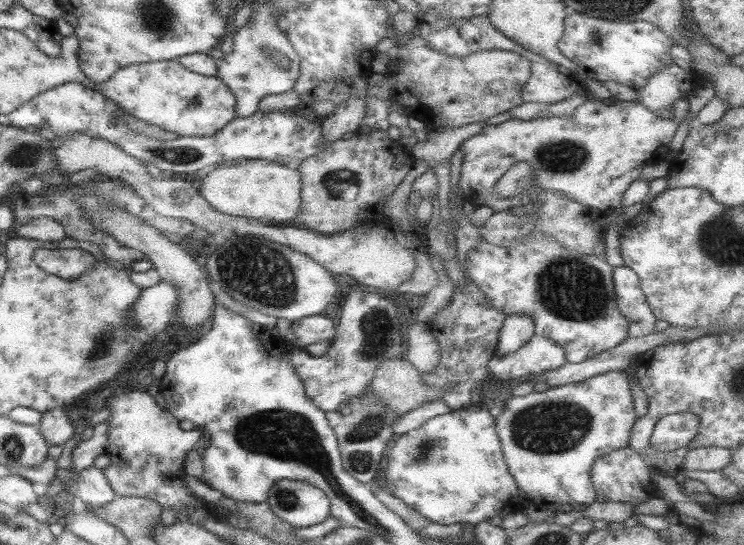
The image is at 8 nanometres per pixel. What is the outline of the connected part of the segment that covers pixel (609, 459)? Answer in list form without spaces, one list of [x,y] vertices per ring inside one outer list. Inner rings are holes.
[[[628,446],[619,450],[611,450],[591,464],[590,479],[595,489],[597,502],[622,502],[629,503],[633,500],[645,500],[654,495],[654,488],[648,476],[648,466],[643,461],[641,454],[631,450]]]

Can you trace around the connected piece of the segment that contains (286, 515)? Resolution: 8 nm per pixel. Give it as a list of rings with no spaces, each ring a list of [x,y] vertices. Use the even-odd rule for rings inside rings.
[[[277,481],[266,503],[274,516],[294,528],[307,528],[323,522],[329,514],[329,501],[319,488],[299,481]]]

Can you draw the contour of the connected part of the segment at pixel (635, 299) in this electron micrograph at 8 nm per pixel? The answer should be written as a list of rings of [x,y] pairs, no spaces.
[[[624,265],[617,266],[612,270],[612,285],[615,305],[628,323],[626,338],[654,333],[656,318],[641,292],[638,276]]]

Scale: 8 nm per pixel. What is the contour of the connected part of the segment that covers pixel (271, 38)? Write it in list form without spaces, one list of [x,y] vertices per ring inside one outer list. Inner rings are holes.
[[[269,2],[253,6],[247,22],[237,31],[231,32],[231,52],[218,61],[216,77],[235,98],[235,118],[251,116],[258,108],[259,99],[291,90],[295,79],[299,77],[299,57],[277,28],[277,17],[281,12]],[[275,52],[287,59],[287,68],[275,66]]]

